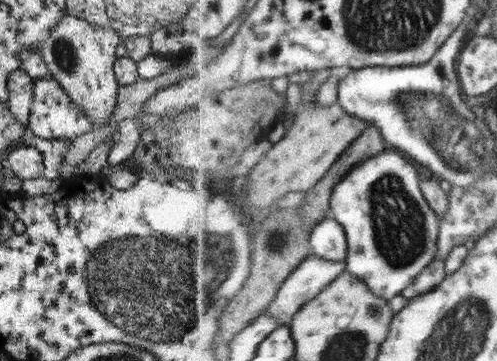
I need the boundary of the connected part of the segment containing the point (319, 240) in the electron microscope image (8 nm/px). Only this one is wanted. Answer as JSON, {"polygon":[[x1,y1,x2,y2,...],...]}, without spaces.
{"polygon":[[333,216,325,217,312,228,312,253,329,261,343,261,350,252,346,231]]}

